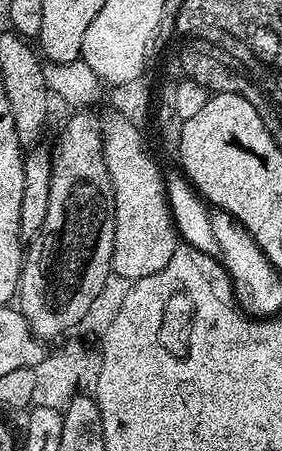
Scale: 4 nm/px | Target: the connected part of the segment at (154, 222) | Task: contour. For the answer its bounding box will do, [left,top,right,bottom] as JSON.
[107,124,181,281]

